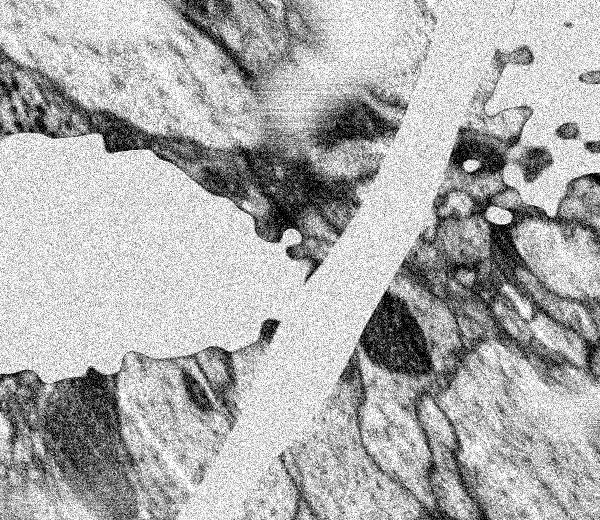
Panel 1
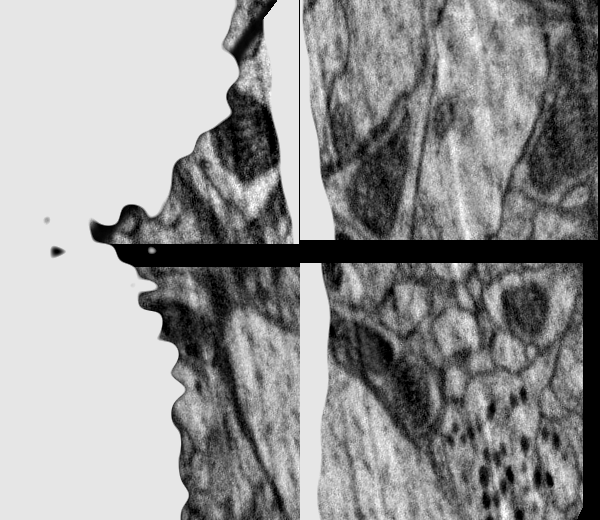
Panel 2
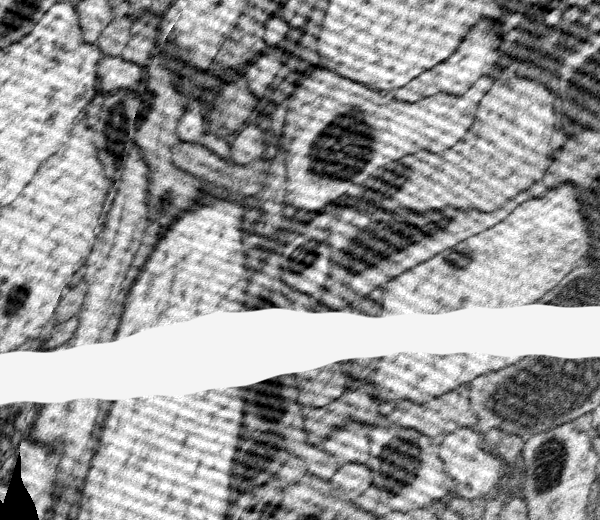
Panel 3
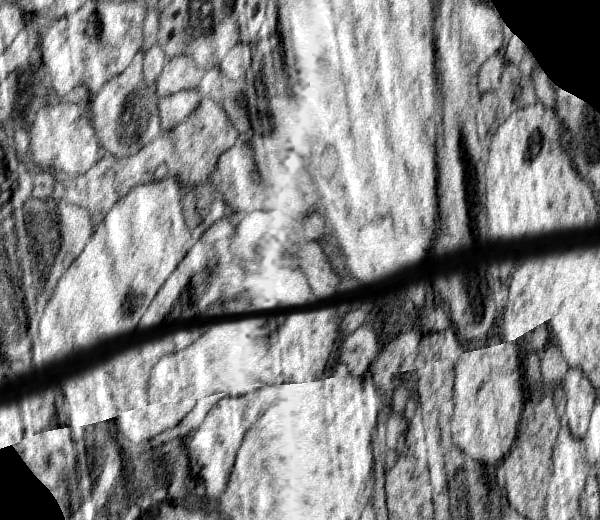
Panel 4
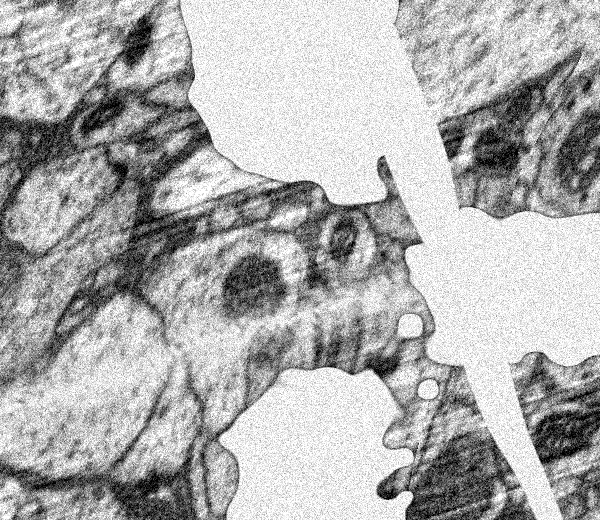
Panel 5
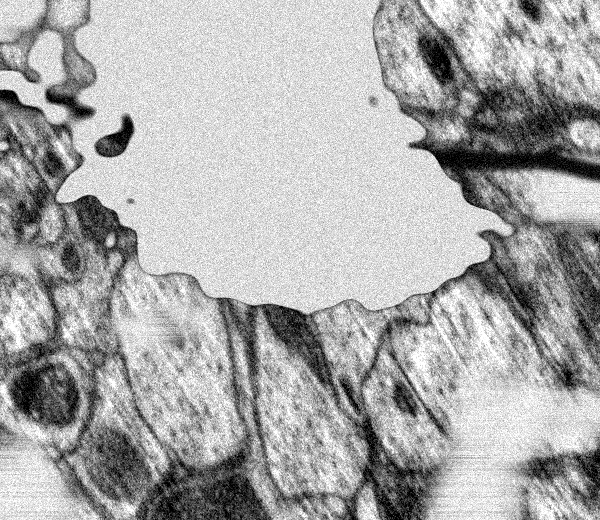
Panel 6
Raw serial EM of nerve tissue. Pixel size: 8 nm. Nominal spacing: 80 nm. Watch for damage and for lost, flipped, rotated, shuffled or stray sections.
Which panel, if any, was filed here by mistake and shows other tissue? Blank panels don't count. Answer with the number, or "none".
none

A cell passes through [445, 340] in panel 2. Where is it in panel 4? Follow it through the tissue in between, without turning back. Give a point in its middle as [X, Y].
[175, 111]

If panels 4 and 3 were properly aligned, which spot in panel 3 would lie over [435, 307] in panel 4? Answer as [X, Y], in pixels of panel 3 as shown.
[175, 93]

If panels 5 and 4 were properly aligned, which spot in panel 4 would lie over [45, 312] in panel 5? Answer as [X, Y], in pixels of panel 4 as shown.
[409, 463]

